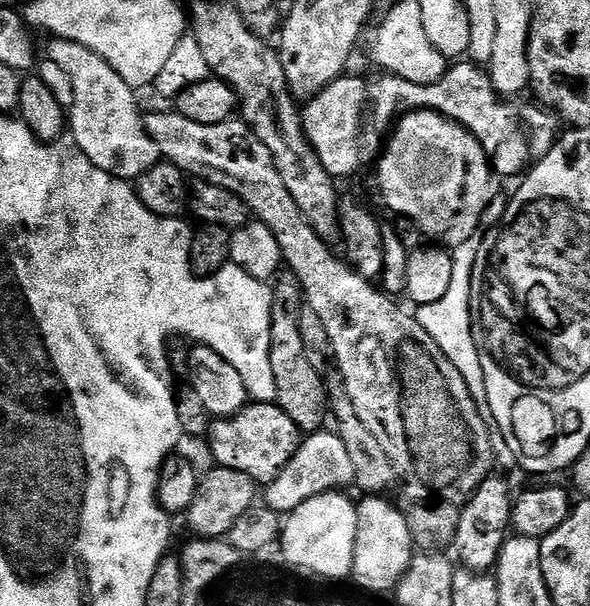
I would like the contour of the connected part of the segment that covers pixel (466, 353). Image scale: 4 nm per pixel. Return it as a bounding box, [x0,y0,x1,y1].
[414,232,508,455]

